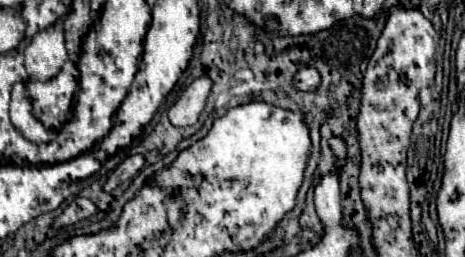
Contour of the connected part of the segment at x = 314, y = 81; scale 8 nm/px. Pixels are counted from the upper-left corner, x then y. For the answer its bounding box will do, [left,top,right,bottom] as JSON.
[293,67,321,91]

